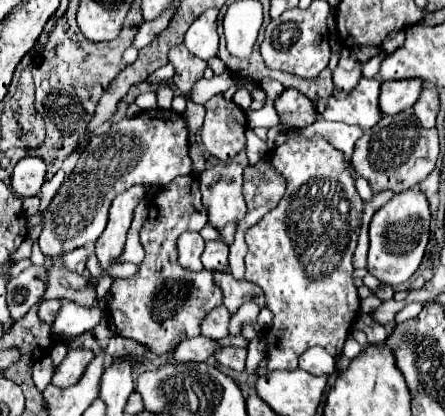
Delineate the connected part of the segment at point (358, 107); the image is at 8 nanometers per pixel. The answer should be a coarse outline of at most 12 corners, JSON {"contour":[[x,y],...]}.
{"contour":[[361,78],[321,100],[325,120],[373,128],[381,120],[379,80]]}

